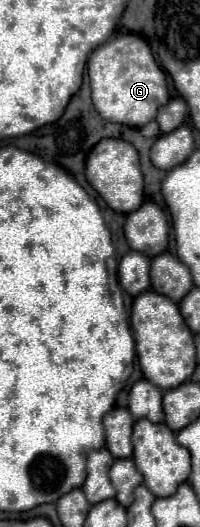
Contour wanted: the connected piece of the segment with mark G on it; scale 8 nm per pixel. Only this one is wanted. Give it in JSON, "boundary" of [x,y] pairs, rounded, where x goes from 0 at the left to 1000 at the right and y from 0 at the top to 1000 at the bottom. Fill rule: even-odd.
{"boundary":[[[605,65],[475,91],[445,106],[435,137],[465,201],[545,231],[705,243],[775,224],[795,201],[845,194],[835,144],[785,125],[735,80],[685,65]]]}

